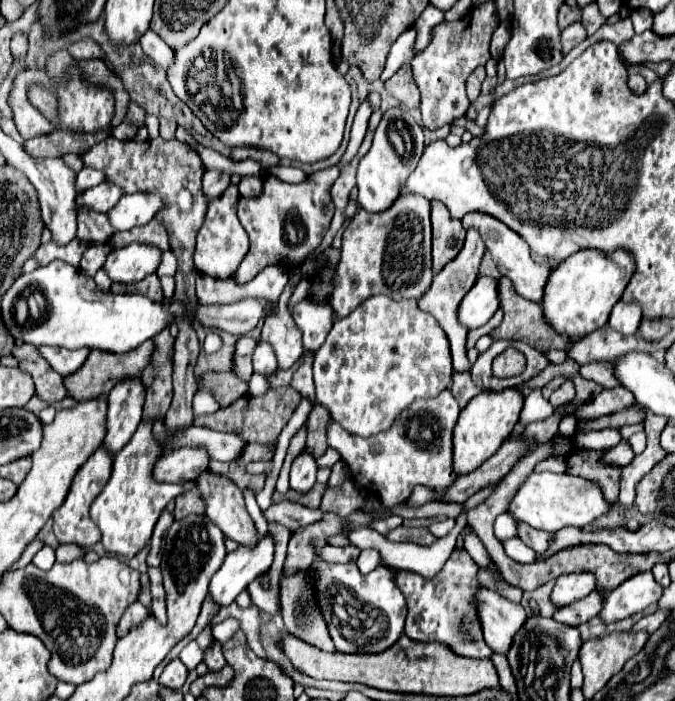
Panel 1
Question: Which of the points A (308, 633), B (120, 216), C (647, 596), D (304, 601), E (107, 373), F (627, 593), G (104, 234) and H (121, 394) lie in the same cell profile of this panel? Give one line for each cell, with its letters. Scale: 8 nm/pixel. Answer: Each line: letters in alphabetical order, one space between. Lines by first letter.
A D
B
C F
E
G
H

